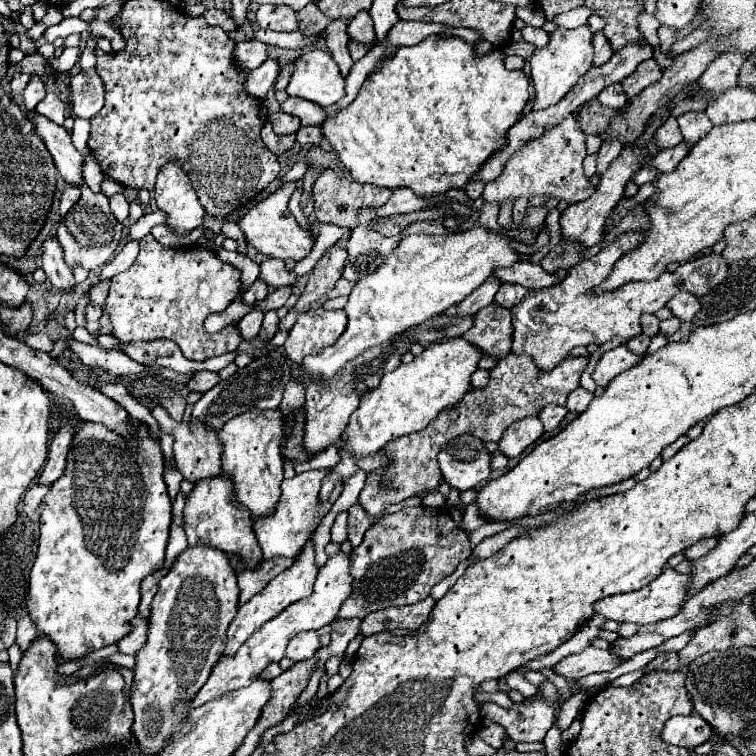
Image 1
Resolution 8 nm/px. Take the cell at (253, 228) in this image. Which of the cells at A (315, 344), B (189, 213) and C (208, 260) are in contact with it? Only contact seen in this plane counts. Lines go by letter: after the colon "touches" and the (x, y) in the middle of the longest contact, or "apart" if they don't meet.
A: apart
B: apart
C: apart

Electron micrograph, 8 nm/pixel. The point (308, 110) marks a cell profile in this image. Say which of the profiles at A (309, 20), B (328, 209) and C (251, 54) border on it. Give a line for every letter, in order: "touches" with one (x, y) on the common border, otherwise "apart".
A: apart
B: apart
C: apart

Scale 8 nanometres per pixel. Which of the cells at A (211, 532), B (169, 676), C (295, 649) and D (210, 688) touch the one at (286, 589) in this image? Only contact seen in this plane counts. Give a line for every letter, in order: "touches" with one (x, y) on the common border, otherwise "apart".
A: apart
B: touches (226, 631)
C: apart
D: touches (275, 616)

